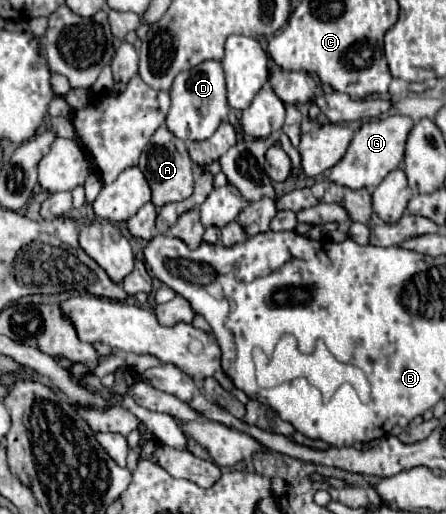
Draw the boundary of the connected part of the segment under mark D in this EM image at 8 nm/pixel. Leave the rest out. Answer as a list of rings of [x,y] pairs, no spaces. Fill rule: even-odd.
[[[201,62],[199,66],[189,68],[175,78],[171,86],[171,108],[167,112],[167,128],[179,140],[207,140],[227,118],[227,114],[229,106],[225,96],[225,76],[221,62]]]

